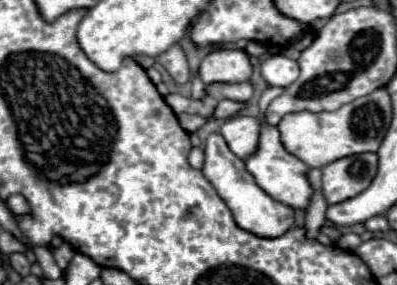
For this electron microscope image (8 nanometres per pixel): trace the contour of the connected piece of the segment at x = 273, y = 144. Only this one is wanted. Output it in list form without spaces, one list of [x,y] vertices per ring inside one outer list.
[[[268,88],[262,98],[260,98],[260,142],[258,142],[258,150],[254,154],[250,154],[244,164],[246,164],[246,170],[254,176],[256,184],[266,192],[270,194],[274,200],[282,202],[282,204],[288,204],[292,208],[306,208],[308,206],[308,200],[310,200],[310,194],[312,194],[312,188],[306,180],[306,172],[308,172],[308,166],[296,158],[294,154],[290,154],[282,142],[280,142],[280,134],[278,134],[278,128],[276,126],[270,126],[266,122],[266,106],[276,98],[280,96],[284,90],[282,88]]]

